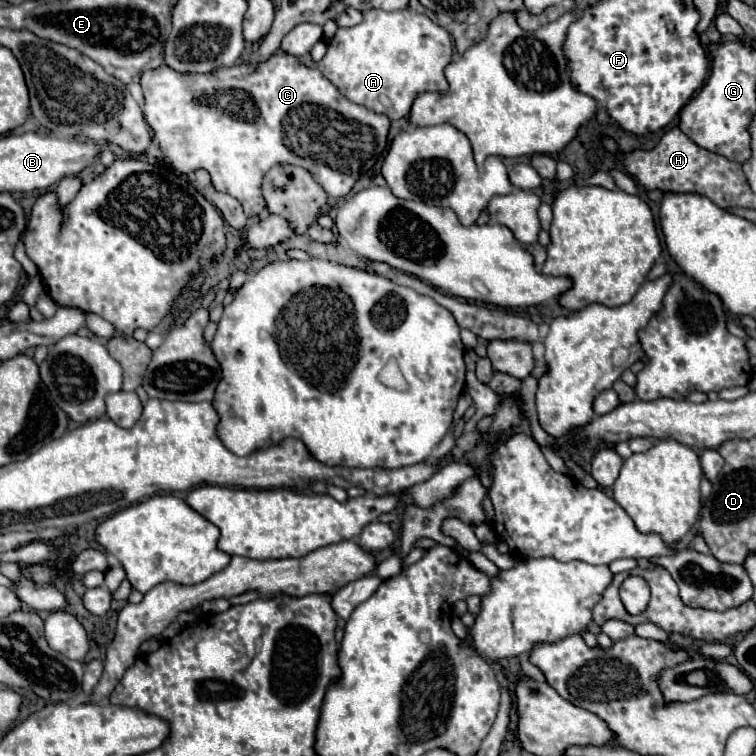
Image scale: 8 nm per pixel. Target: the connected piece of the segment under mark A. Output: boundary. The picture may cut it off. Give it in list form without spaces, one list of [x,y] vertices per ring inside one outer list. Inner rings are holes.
[[[368,10],[364,12],[364,22],[360,26],[340,28],[336,32],[336,36],[328,44],[326,56],[318,62],[318,70],[350,102],[356,102],[378,114],[384,114],[390,120],[400,120],[406,118],[406,114],[410,112],[416,94],[440,92],[448,88],[448,82],[444,78],[444,66],[450,60],[452,60],[450,34],[442,26],[432,22],[428,16],[422,16],[412,10],[400,10],[400,12]]]

